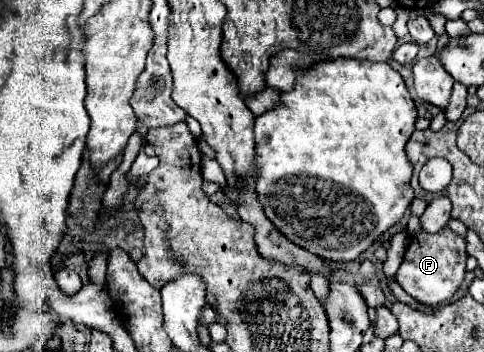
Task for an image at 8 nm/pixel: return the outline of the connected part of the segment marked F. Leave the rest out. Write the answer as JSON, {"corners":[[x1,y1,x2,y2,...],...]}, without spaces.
{"corners":[[444,228,440,234,416,234,410,236,404,260,396,272,396,282,404,288,406,294,428,306,440,306,448,302,466,276,466,240,456,236,450,228]]}

